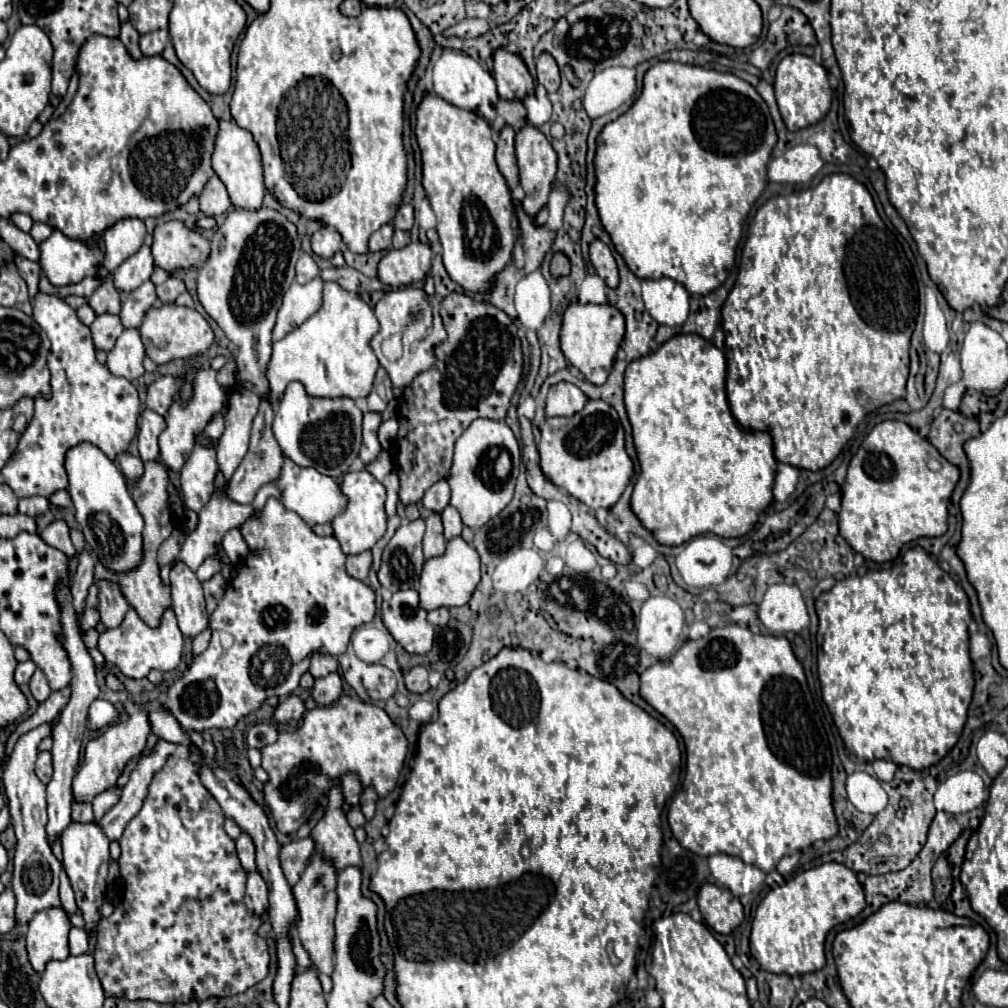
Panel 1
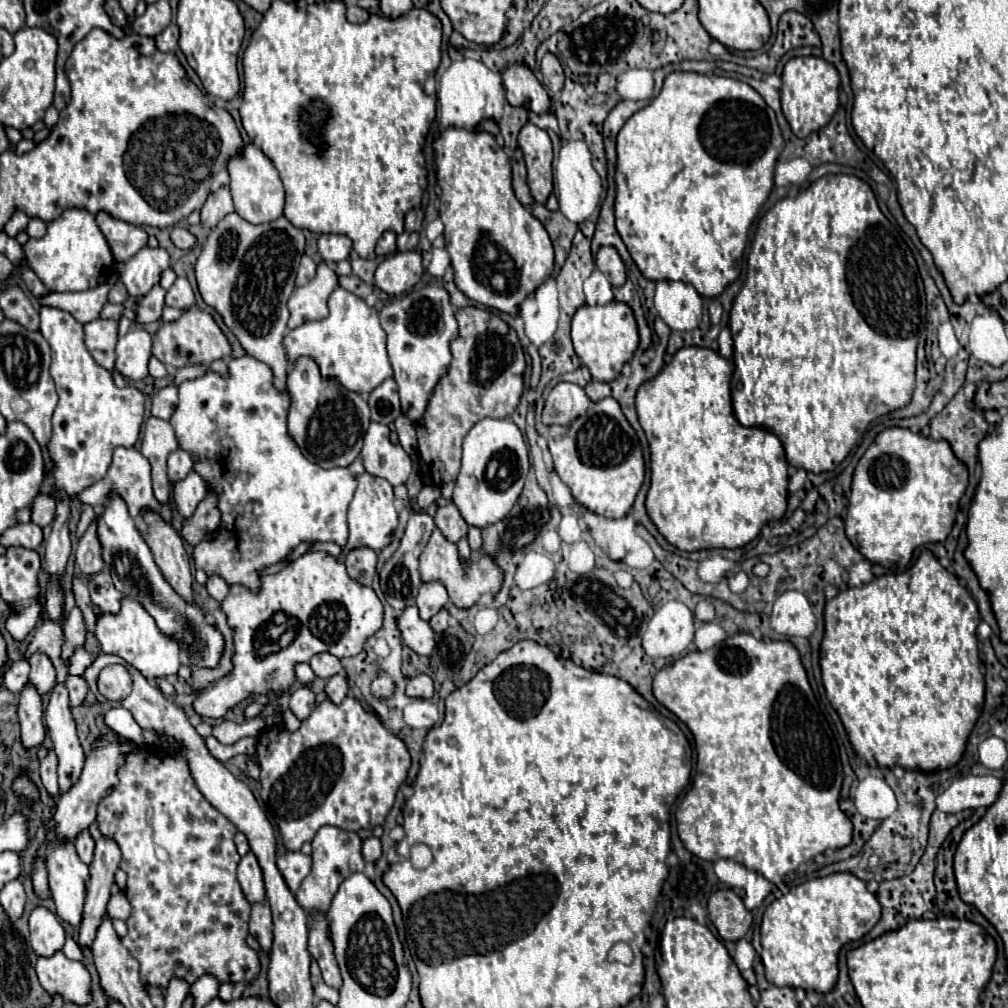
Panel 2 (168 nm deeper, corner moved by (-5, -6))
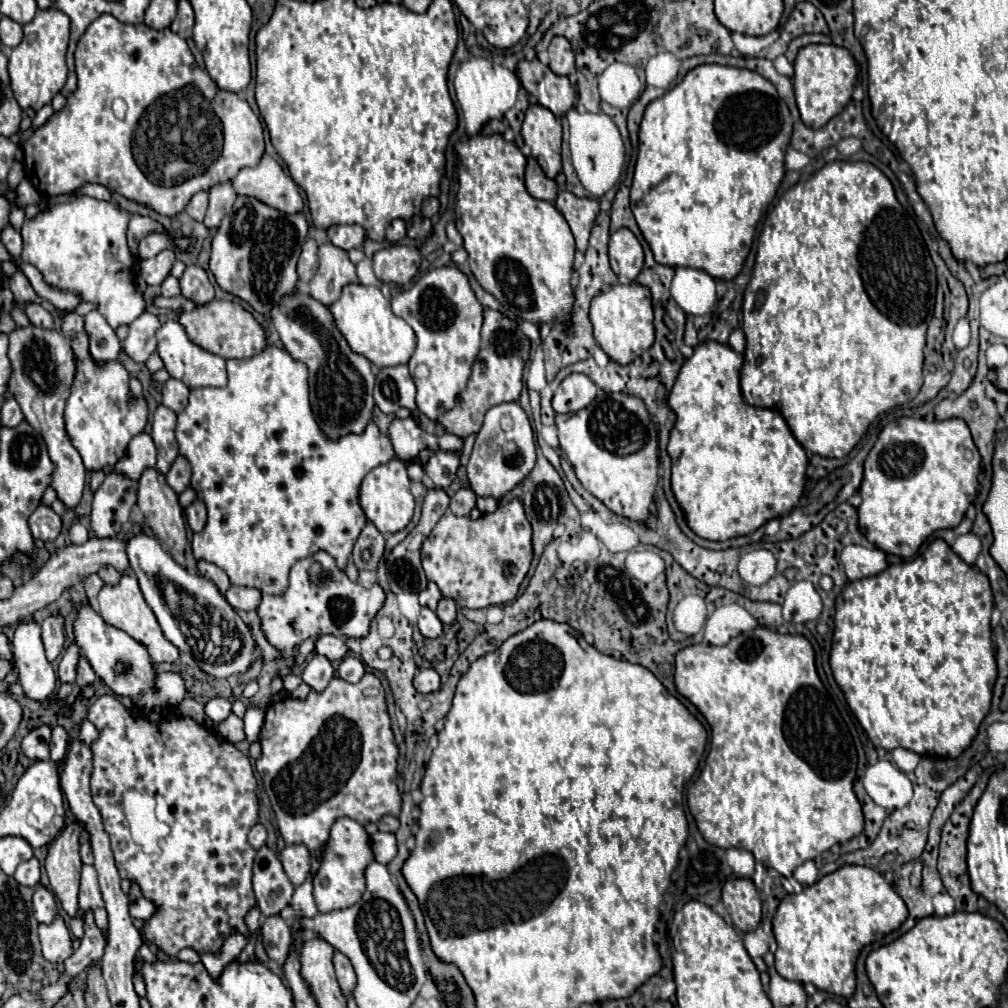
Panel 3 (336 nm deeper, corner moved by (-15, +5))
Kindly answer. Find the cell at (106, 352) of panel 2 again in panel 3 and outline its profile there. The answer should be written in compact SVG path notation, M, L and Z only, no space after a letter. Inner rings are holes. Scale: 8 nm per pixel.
M92 310L84 316L84 332L88 334L90 354L96 362L116 360L122 350L120 340L116 338L116 332L110 328L104 316L100 316L100 312Z

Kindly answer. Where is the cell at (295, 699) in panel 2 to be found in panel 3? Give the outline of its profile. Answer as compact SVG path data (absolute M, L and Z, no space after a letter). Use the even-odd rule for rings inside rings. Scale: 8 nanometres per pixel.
M314 654L306 666L306 670L302 672L302 680L310 686L310 688L316 688L318 692L322 692L328 682L334 678L336 674L336 668L332 666L332 662L326 658L326 656L320 656L320 654Z

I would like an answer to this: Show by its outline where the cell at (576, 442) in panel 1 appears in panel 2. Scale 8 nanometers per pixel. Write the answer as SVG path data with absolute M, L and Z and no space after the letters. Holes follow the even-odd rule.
M614 399L592 403L586 415L570 425L550 425L548 447L558 477L570 487L574 499L608 519L626 517L644 481L640 441Z

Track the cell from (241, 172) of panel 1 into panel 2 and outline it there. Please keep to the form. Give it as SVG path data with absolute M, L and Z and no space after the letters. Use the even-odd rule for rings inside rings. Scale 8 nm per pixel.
M244 143L228 161L228 173L230 173L230 191L234 199L236 213L246 219L252 225L268 223L278 217L282 217L284 207L284 187L280 181L280 175L272 161L252 143Z

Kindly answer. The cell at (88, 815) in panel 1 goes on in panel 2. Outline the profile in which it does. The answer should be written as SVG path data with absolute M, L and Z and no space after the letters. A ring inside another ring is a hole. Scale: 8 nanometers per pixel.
M82 831L78 833L76 837L76 851L78 851L78 857L88 865L92 861L92 855L94 855L94 839L90 835L90 831Z

